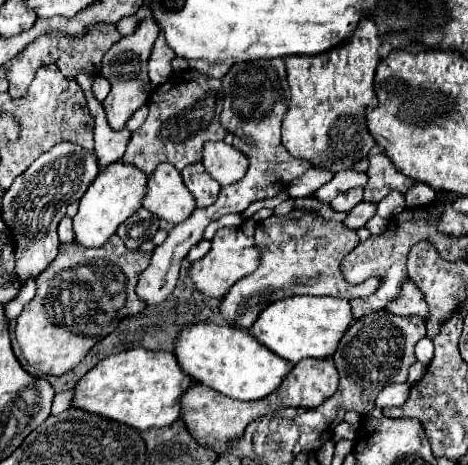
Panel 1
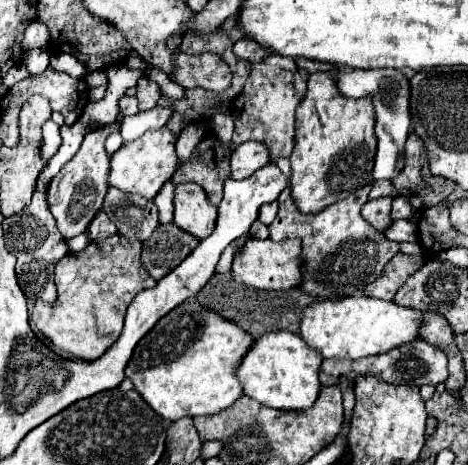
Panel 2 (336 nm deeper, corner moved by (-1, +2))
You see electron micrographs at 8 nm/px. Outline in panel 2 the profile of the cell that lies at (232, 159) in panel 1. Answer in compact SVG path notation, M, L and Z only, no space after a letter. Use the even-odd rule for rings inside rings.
M243 142L233 148L231 176L235 180L245 180L265 164L269 164L267 146L263 142Z

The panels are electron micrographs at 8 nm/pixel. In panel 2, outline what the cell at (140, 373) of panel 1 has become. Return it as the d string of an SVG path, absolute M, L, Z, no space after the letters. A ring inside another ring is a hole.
M183 302L163 316L137 344L125 374L145 402L163 418L175 422L183 416L209 416L233 406L241 398L243 386L235 370L253 342L255 338L235 322L199 302Z

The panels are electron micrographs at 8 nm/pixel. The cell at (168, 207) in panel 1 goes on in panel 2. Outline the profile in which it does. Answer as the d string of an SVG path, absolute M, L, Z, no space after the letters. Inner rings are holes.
M181 184L175 188L175 224L203 240L211 234L217 220L217 206L213 206L205 190L197 184Z

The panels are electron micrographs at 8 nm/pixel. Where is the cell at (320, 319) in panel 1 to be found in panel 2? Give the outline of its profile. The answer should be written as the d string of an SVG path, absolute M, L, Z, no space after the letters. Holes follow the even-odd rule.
M347 296L307 306L305 314L301 316L301 336L311 348L319 350L323 358L355 360L385 354L393 348L415 342L419 338L421 324L423 324L421 310L405 308L395 302L369 296Z

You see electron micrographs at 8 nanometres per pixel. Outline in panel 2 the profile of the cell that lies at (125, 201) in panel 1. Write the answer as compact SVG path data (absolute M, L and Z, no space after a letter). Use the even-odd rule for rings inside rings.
M167 126L159 130L147 130L141 138L133 142L125 142L113 156L111 156L111 176L109 184L117 186L123 192L129 194L141 194L145 198L153 198L161 186L173 176L177 170L177 154L175 154L175 142L177 134L173 134Z

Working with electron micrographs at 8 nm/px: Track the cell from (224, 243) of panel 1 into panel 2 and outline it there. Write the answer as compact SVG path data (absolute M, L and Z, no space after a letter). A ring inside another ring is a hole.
M251 238L243 246L243 250L235 256L231 276L237 278L237 282L241 282L241 284L255 286L255 288L261 288L261 290L289 290L289 288L299 286L299 282L303 278L301 240L295 238L295 240L273 242L271 238L267 238L267 240Z

